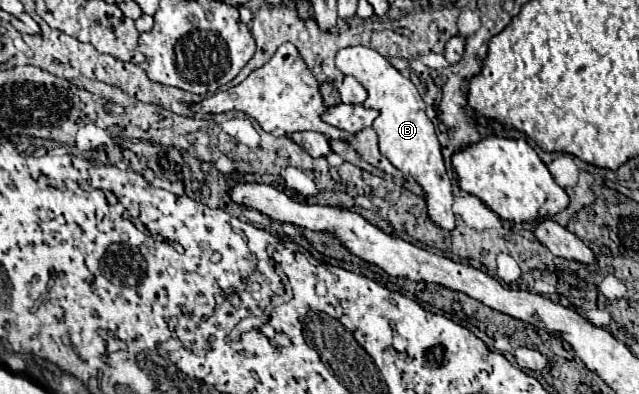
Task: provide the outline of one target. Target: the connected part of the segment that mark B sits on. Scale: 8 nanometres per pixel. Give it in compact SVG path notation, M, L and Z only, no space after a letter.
M351 46L337 52L335 60L337 68L343 74L353 76L365 90L367 100L363 102L365 108L379 110L379 116L373 122L373 130L379 136L379 150L381 154L403 174L409 174L425 192L427 214L433 224L443 230L455 228L455 216L451 210L453 194L451 194L451 180L445 170L445 162L441 156L441 146L435 136L433 122L425 114L425 102L419 96L415 84L401 76L387 58L383 58L373 48L365 46Z

